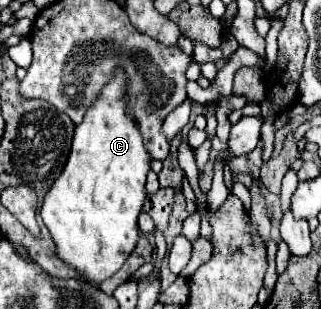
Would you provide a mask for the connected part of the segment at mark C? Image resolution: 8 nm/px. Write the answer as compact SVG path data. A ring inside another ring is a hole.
M116 70L100 100L76 126L66 166L48 190L40 210L56 244L54 252L62 262L78 270L82 282L98 286L114 276L134 252L140 238L138 216L146 198L150 160L136 122L126 116L126 76Z

